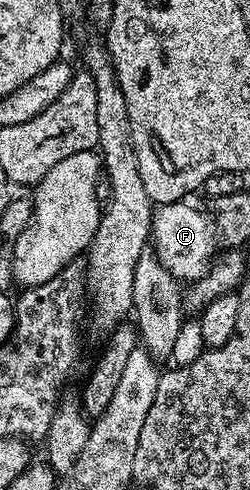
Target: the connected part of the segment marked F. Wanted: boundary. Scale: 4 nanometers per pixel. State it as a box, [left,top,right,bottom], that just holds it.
[151,200,219,284]

